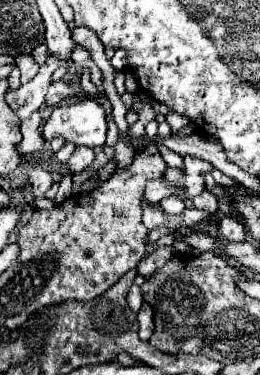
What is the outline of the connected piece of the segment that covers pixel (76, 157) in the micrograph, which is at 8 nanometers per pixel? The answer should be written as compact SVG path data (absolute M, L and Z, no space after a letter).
M77 147L73 151L73 155L71 155L71 159L69 159L67 165L69 165L69 169L73 173L81 173L81 171L85 171L93 163L93 159L95 159L93 149L89 149L89 147Z

